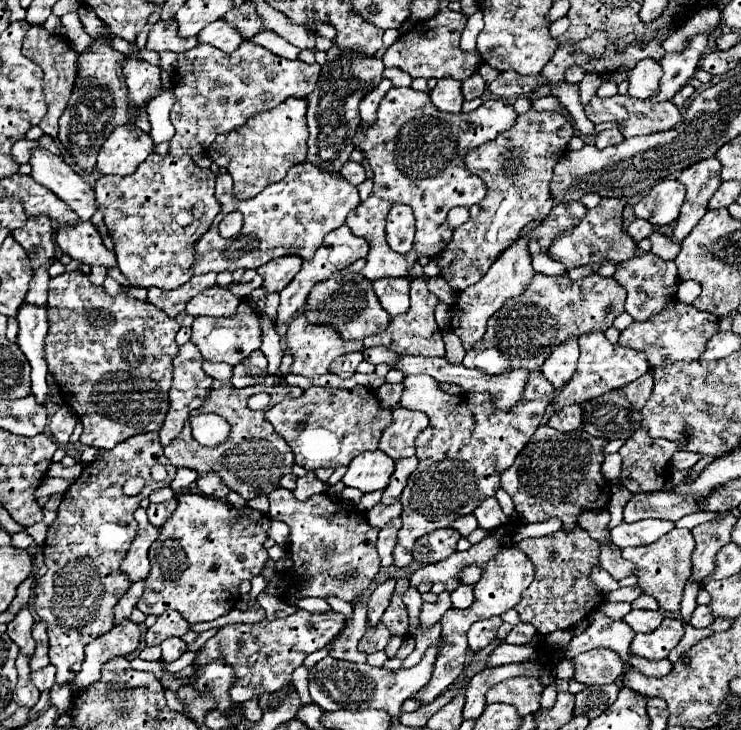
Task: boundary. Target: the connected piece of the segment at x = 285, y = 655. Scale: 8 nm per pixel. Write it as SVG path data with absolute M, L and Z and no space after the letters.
M297 610L295 614L273 622L261 620L257 624L225 626L199 648L193 664L203 666L211 660L227 660L227 664L235 668L235 684L229 696L233 702L247 702L255 696L259 698L263 692L277 692L291 684L293 670L299 668L311 652L325 648L345 628L345 622L345 616L333 610L323 614Z

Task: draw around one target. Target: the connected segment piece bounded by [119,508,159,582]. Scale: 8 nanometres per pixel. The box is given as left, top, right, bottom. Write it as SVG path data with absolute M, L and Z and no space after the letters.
M139 508L135 512L135 520L139 524L139 532L135 536L135 540L131 542L131 548L127 552L127 556L121 562L121 568L131 582L139 582L145 580L149 576L149 558L147 558L147 550L151 546L151 542L159 536L159 530L155 526L151 526L151 522L147 520L147 512L143 508Z

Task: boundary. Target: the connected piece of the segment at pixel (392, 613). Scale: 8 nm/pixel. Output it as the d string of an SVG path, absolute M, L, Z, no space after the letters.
M397 580L397 588L393 592L393 598L391 598L391 604L389 608L385 610L381 622L389 628L391 636L401 636L405 638L407 636L407 628L409 628L409 616L407 616L407 608L401 600L403 592L407 590L409 586L409 580Z

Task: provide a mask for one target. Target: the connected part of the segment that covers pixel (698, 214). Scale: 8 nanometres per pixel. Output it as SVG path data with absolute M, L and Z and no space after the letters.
M707 158L695 162L679 174L679 182L685 186L685 202L681 206L681 214L677 218L677 226L673 230L671 240L681 244L683 238L697 226L697 222L705 216L707 204L713 192L721 186L721 164L717 158Z

